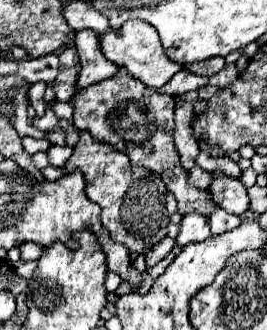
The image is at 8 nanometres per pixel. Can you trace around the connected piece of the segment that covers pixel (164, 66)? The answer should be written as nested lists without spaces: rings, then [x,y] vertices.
[[[130,19],[128,23],[124,23],[124,27],[120,27],[120,31],[110,29],[108,33],[98,35],[98,39],[100,39],[100,51],[106,55],[106,59],[116,63],[118,67],[126,67],[132,77],[140,79],[144,85],[152,89],[160,89],[164,83],[172,79],[174,73],[180,71],[180,65],[164,55],[158,31],[144,21]]]

